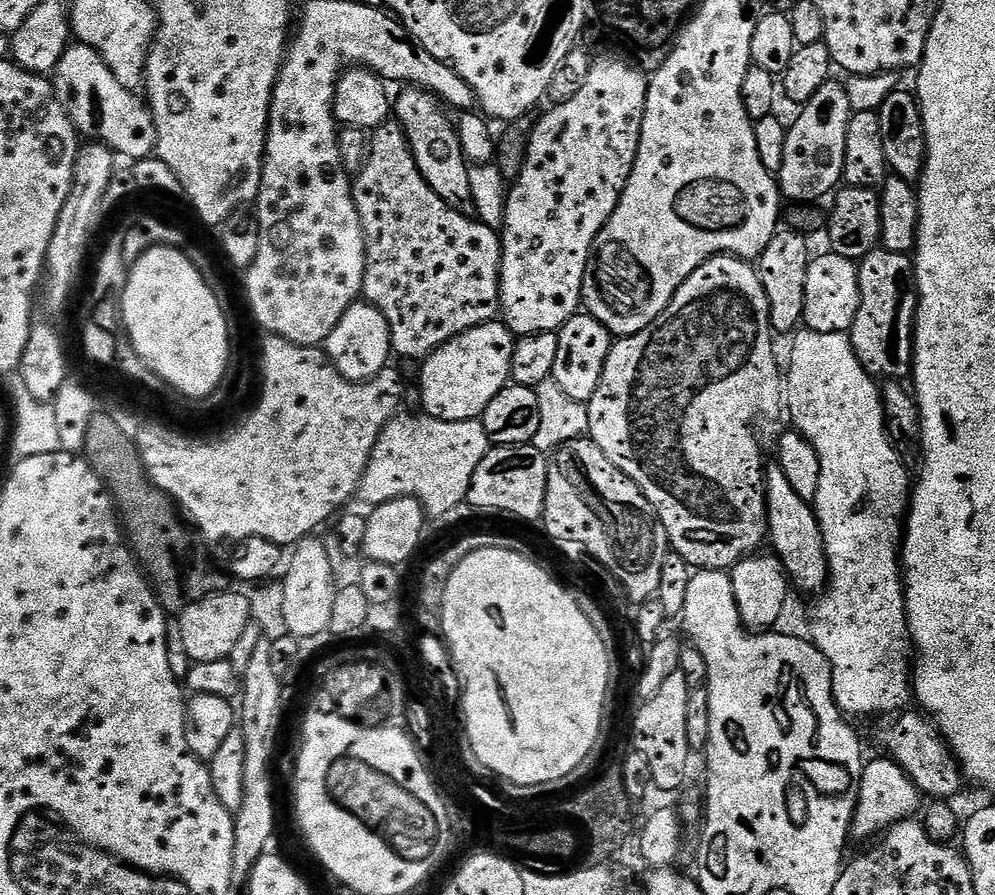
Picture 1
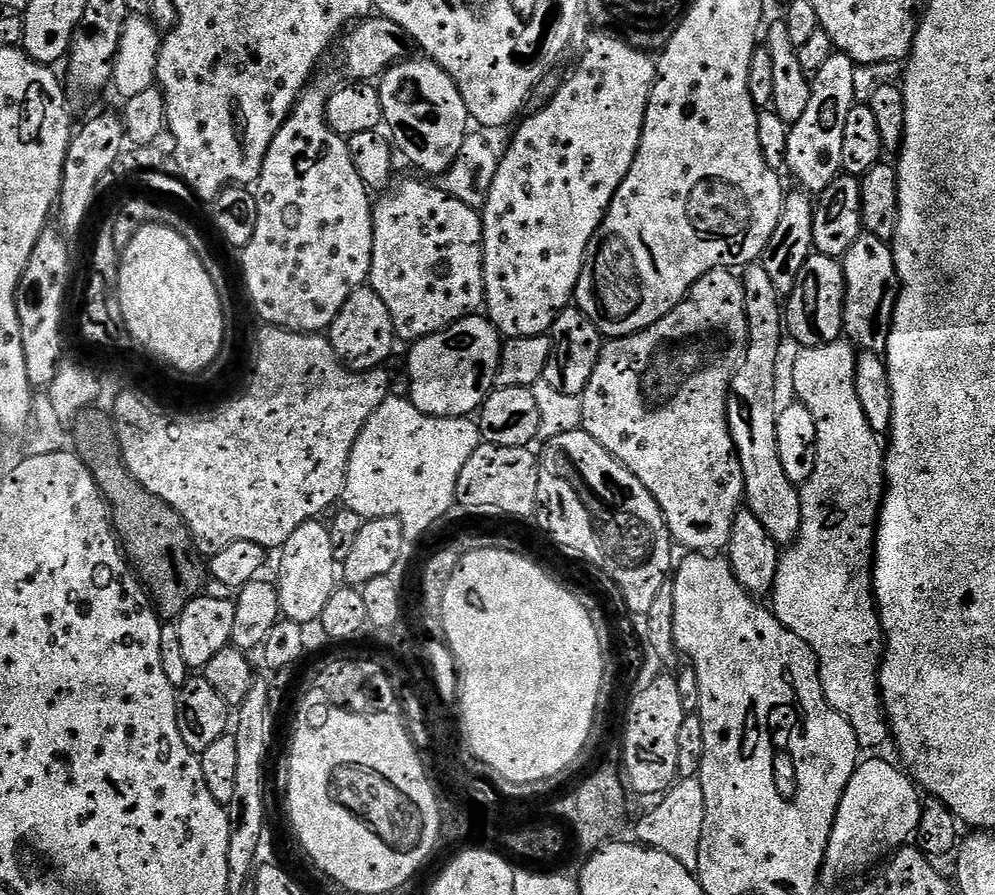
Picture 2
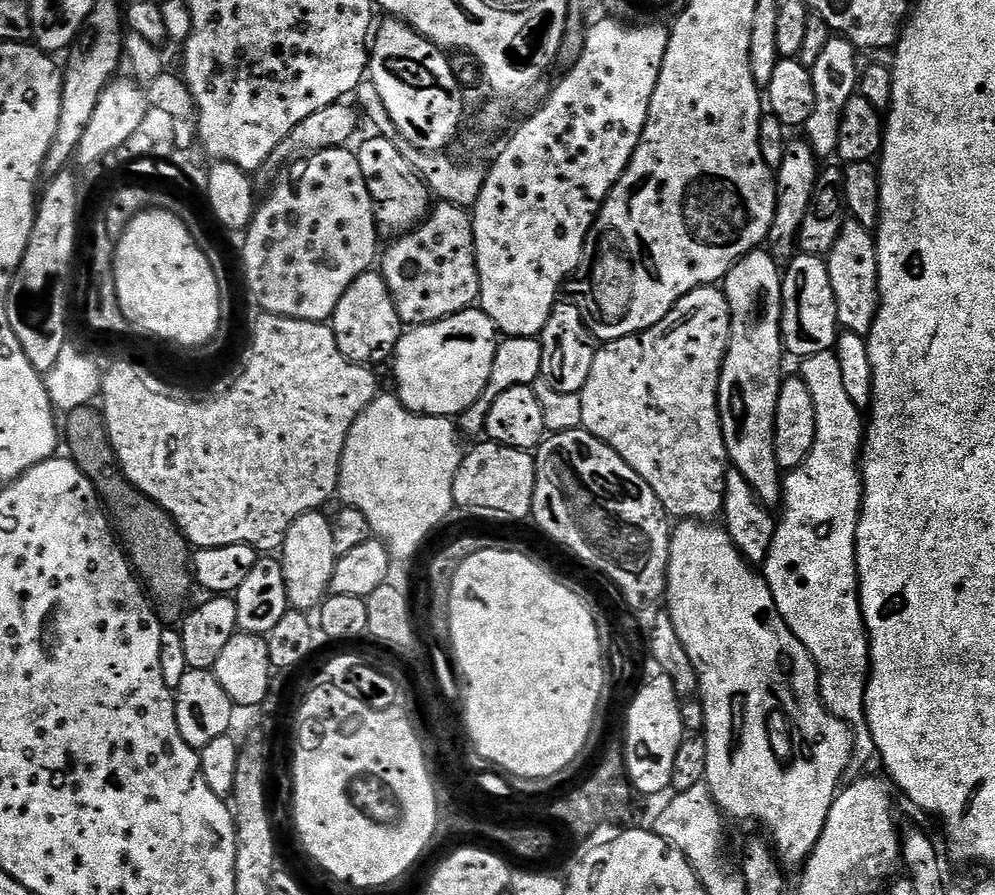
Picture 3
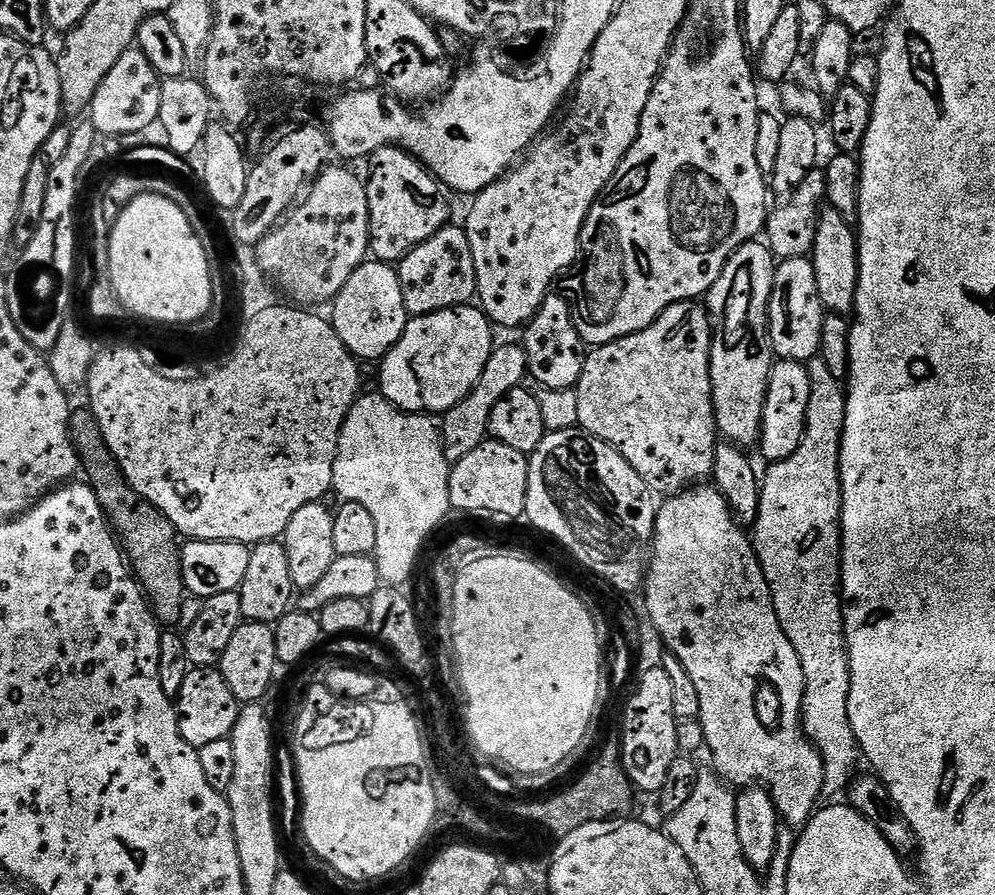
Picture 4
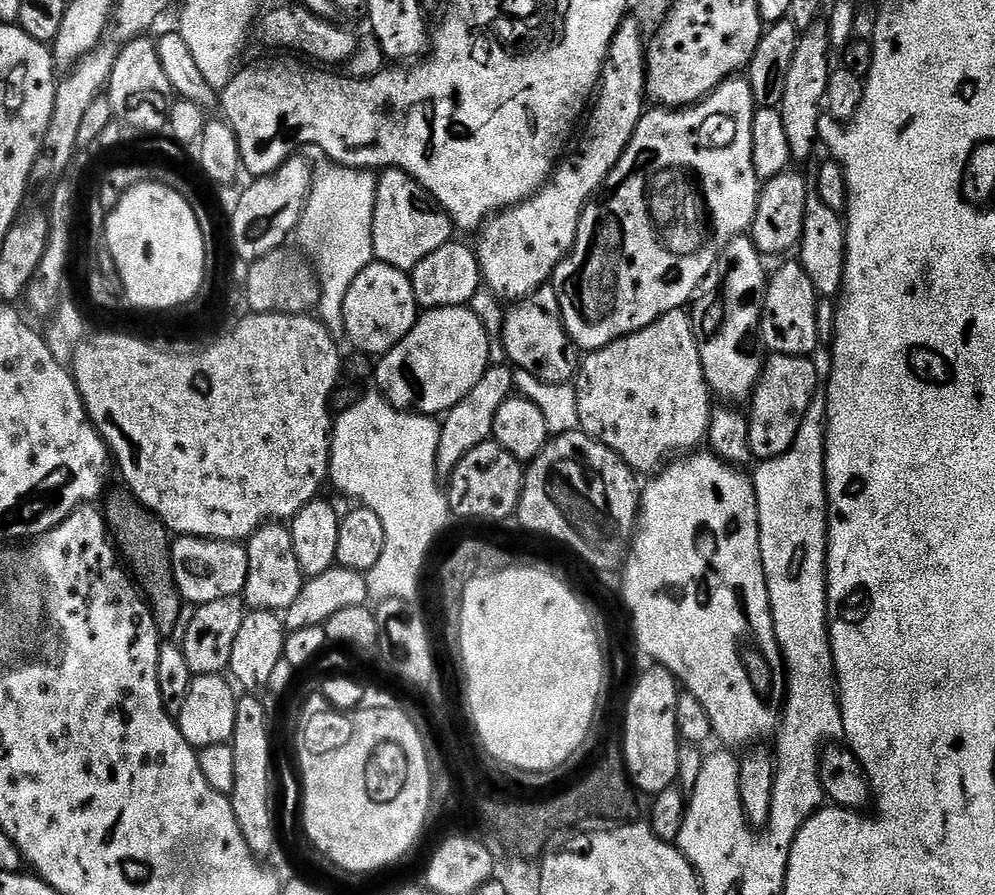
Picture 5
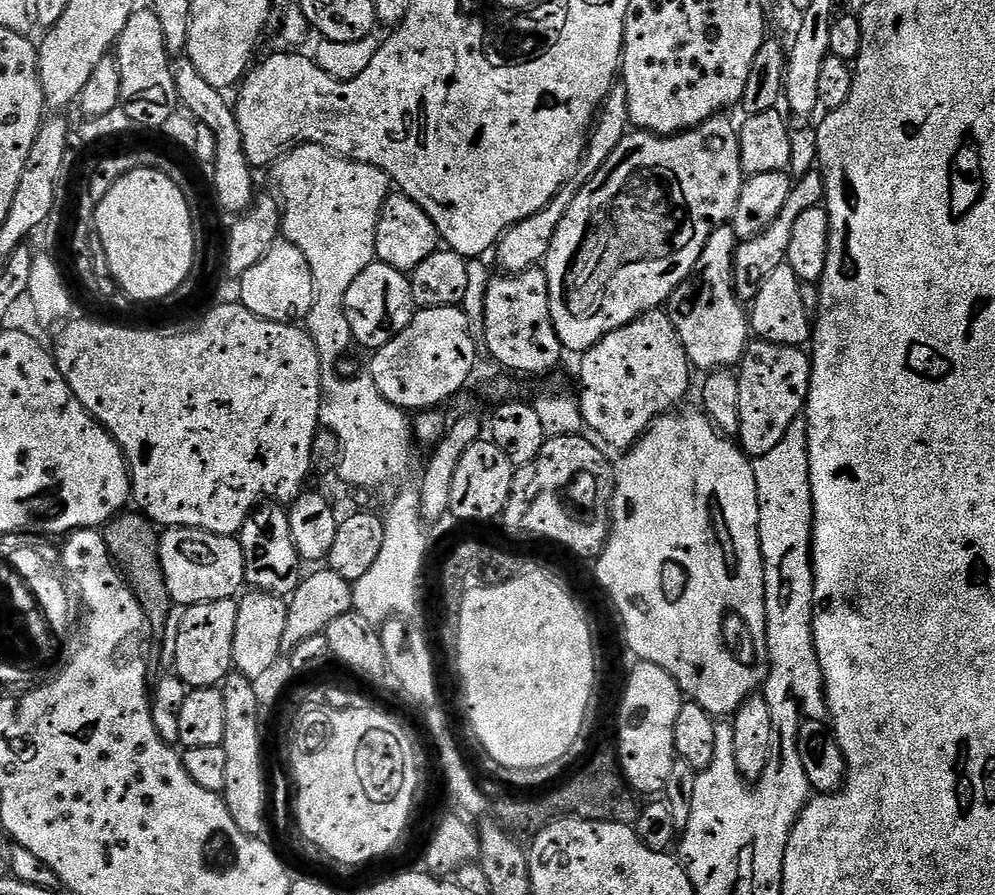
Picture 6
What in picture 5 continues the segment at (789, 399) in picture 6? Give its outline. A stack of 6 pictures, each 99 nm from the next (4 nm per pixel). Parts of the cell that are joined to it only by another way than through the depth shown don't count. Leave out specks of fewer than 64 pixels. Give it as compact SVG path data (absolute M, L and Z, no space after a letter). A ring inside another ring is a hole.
M772 354L765 359L764 373L750 397L752 409L746 412L750 450L757 461L773 460L790 450L798 426L802 426L802 418L806 418L806 410L810 410L810 402L817 399L816 387L822 384L822 372L820 376L814 361L807 356L790 354Z

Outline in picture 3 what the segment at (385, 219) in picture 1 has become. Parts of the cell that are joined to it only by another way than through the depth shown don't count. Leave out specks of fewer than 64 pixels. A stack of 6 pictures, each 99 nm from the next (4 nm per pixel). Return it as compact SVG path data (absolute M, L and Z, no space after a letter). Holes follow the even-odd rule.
M437 203L427 220L389 244L392 245L385 252L383 249L378 271L390 290L390 298L394 298L394 310L398 310L401 325L438 322L464 312L479 301L474 226L469 209Z

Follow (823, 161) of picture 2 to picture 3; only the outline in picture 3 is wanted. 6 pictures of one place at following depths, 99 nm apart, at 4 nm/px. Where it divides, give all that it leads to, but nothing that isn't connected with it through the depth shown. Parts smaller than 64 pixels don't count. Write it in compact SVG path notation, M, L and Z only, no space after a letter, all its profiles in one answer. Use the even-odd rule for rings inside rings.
M841 36L829 37L826 48L818 56L818 61L811 68L812 85L814 86L814 110L810 118L805 120L805 137L817 157L832 156L838 144L839 127L842 120L842 111L846 108L846 103L857 93L859 87L860 65L856 62L858 56L849 40Z

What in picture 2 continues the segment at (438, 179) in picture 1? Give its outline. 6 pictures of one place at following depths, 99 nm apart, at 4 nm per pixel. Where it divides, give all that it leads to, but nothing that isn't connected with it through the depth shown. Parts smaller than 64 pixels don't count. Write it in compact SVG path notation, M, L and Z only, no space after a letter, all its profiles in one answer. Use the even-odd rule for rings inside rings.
M412 59L401 60L379 77L384 124L399 155L401 152L414 167L440 178L459 157L463 140L470 132L470 117L452 75L430 59Z

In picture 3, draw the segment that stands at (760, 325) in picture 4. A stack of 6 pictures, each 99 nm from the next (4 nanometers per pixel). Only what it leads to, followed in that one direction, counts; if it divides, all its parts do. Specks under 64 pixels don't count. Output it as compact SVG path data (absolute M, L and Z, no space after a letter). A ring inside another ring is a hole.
M767 250L748 252L732 267L722 281L722 291L730 306L732 329L728 353L720 371L720 425L726 442L731 467L736 468L754 486L754 494L769 510L775 509L782 500L782 469L776 461L776 411L782 383L780 367L786 361L784 339L780 337L782 318L782 268Z

